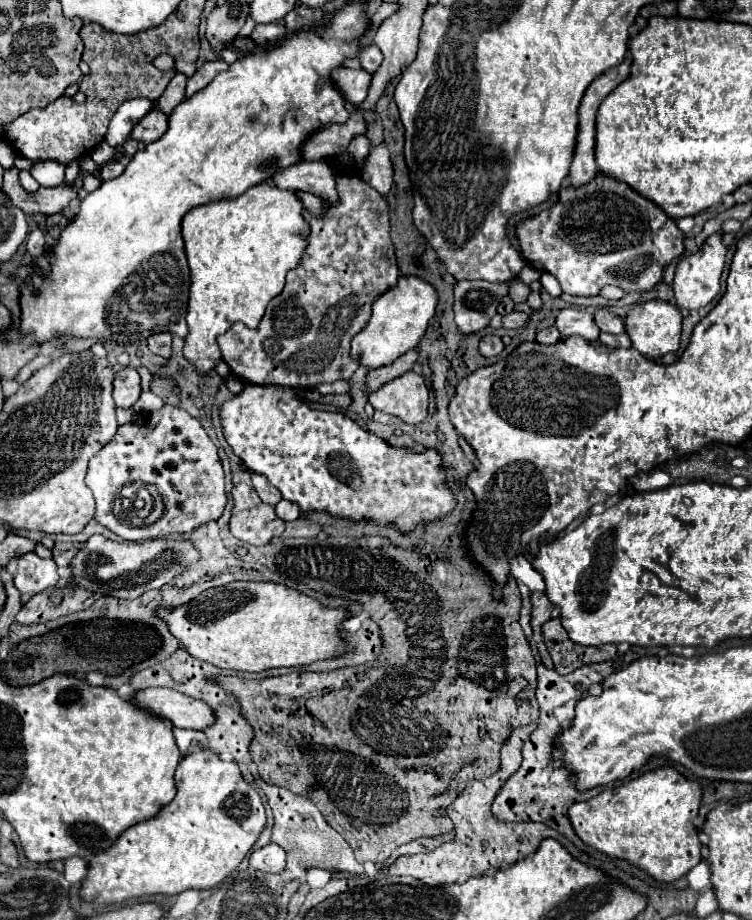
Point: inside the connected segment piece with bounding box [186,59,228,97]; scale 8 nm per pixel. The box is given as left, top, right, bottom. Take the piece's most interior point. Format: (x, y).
(208, 71)

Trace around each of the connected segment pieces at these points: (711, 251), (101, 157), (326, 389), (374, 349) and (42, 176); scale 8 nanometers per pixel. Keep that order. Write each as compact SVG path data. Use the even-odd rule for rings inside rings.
M714 233L710 235L702 247L692 253L692 255L684 255L678 265L676 265L676 275L672 281L674 287L674 297L676 297L676 305L682 311L694 311L694 309L702 309L706 307L720 291L720 275L724 269L724 259L726 259L726 245L722 243L722 233Z
M102 141L102 143L92 151L92 159L94 159L98 165L104 165L104 163L108 163L108 161L112 161L112 159L118 161L118 151L116 151L116 147L112 147L112 145L108 145L106 141Z
M336 381L336 383L328 383L328 385L318 385L316 389L324 395L328 395L328 393L346 393L350 387L346 381Z
M400 277L396 287L388 289L372 305L372 315L368 319L368 325L362 331L358 331L358 335L352 339L350 355L362 367L368 369L392 365L400 355L418 347L420 339L426 333L428 321L434 315L436 303L438 303L438 295L430 283L418 277Z
M38 161L34 163L30 173L42 187L56 187L64 183L64 169L66 165L56 163L56 161Z

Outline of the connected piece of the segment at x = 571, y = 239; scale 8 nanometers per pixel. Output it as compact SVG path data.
M598 173L588 185L576 189L564 187L558 203L550 211L542 211L516 227L516 237L524 259L532 267L556 275L564 293L570 295L598 295L598 291L606 285L616 285L626 293L650 291L662 281L664 269L672 263L672 259L684 253L684 233L676 227L674 219L626 183L610 179L602 173Z

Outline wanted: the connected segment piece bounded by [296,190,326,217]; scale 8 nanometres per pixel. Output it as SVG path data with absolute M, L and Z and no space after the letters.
M296 191L297 196L301 199L304 207L309 211L312 211L314 215L317 217L322 217L324 211L326 210L323 202L320 198L314 196L311 193L303 192L303 191Z

